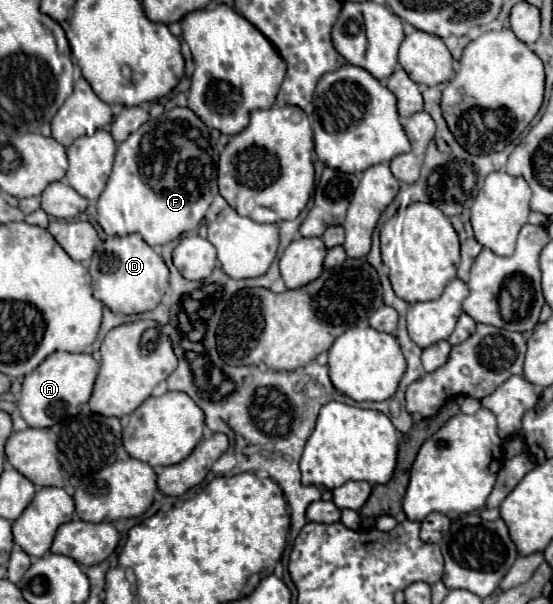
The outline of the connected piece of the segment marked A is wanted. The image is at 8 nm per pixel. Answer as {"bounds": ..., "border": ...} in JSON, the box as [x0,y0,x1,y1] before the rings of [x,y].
{"bounds":[17,351,99,427],"border":[[[55,351],[23,379],[21,399],[17,403],[21,417],[27,421],[29,427],[51,427],[65,417],[77,415],[79,407],[85,405],[91,397],[97,371],[99,363],[89,353],[75,355],[67,351]]]}

